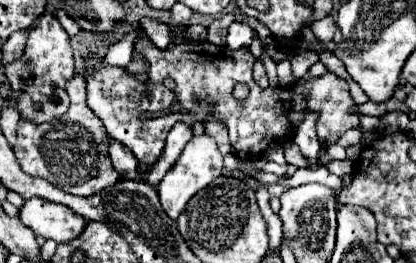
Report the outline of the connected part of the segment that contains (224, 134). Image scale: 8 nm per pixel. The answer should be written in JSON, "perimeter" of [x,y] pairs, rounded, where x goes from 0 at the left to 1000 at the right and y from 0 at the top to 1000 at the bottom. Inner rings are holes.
{"perimeter":[[[505,441],[490,471],[495,471],[495,502],[500,502],[500,517],[519,525],[529,578],[534,578],[538,593],[553,586],[558,570],[553,570],[553,540],[548,540],[548,494],[543,494],[543,471],[534,471],[529,456],[519,456],[514,441]]]}

